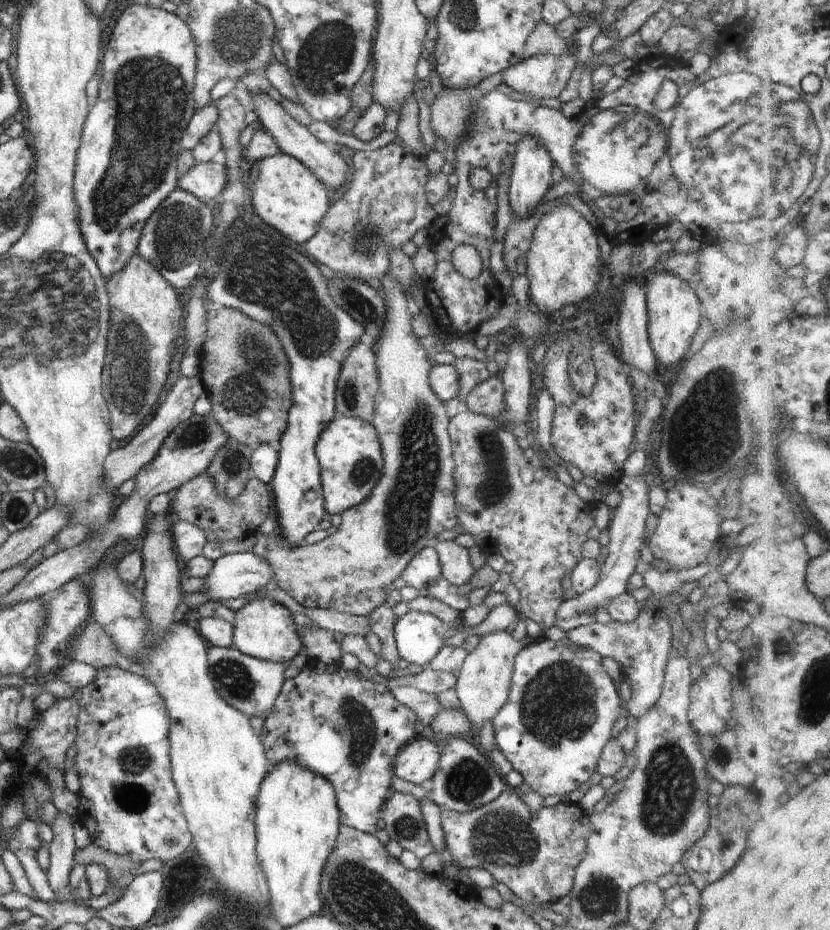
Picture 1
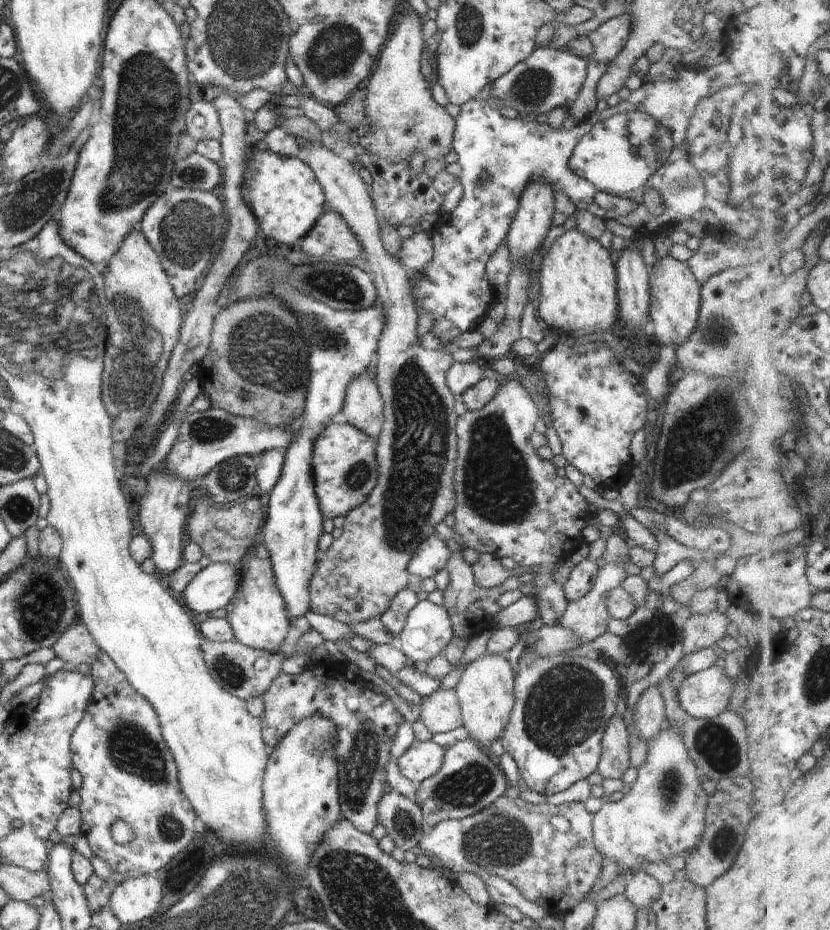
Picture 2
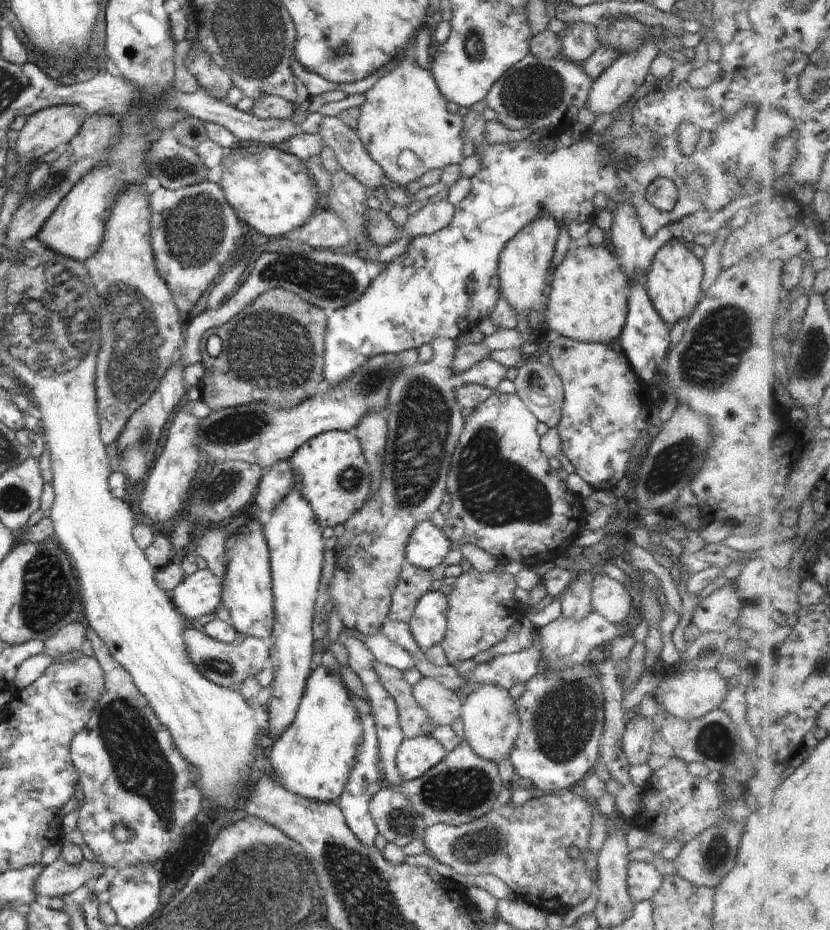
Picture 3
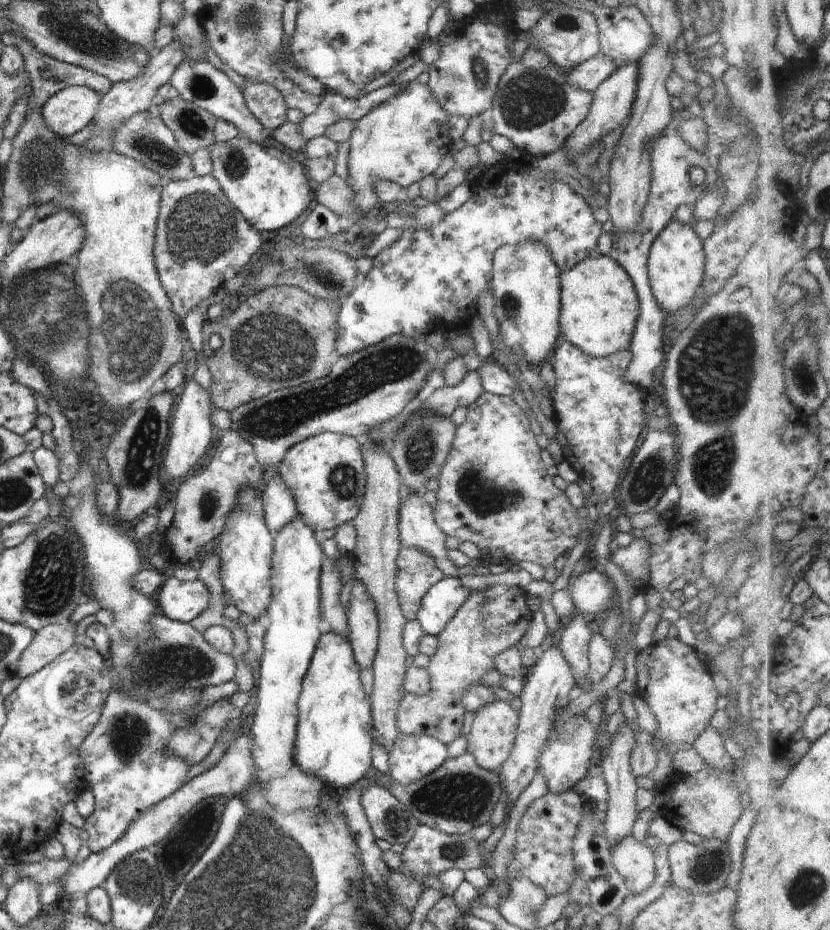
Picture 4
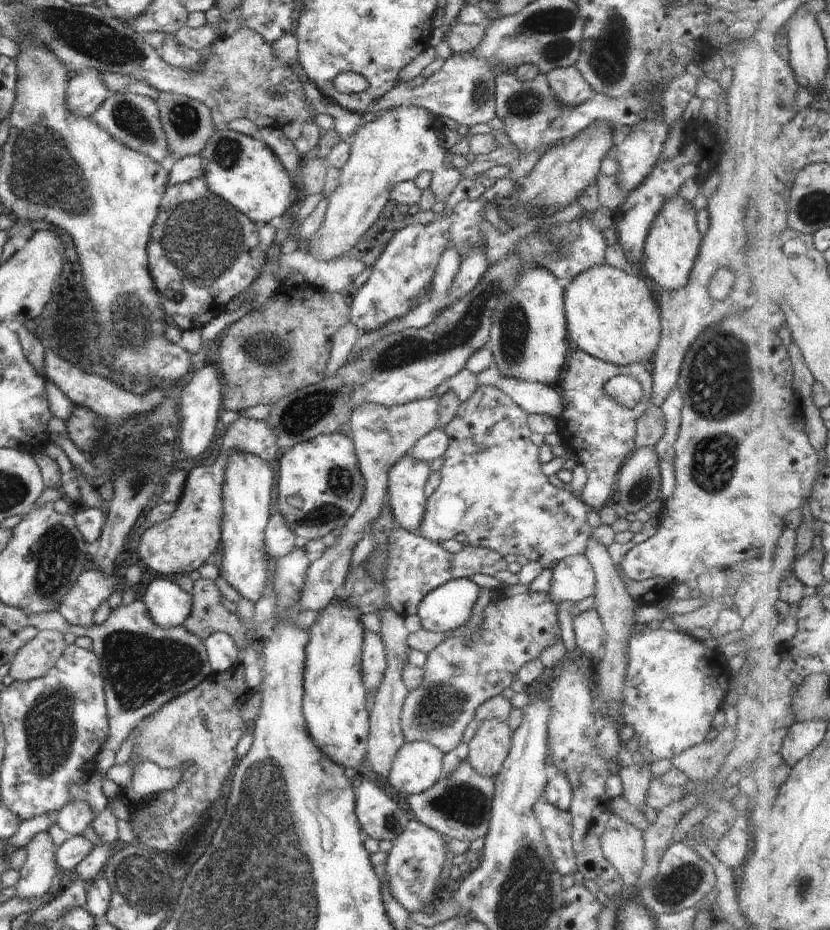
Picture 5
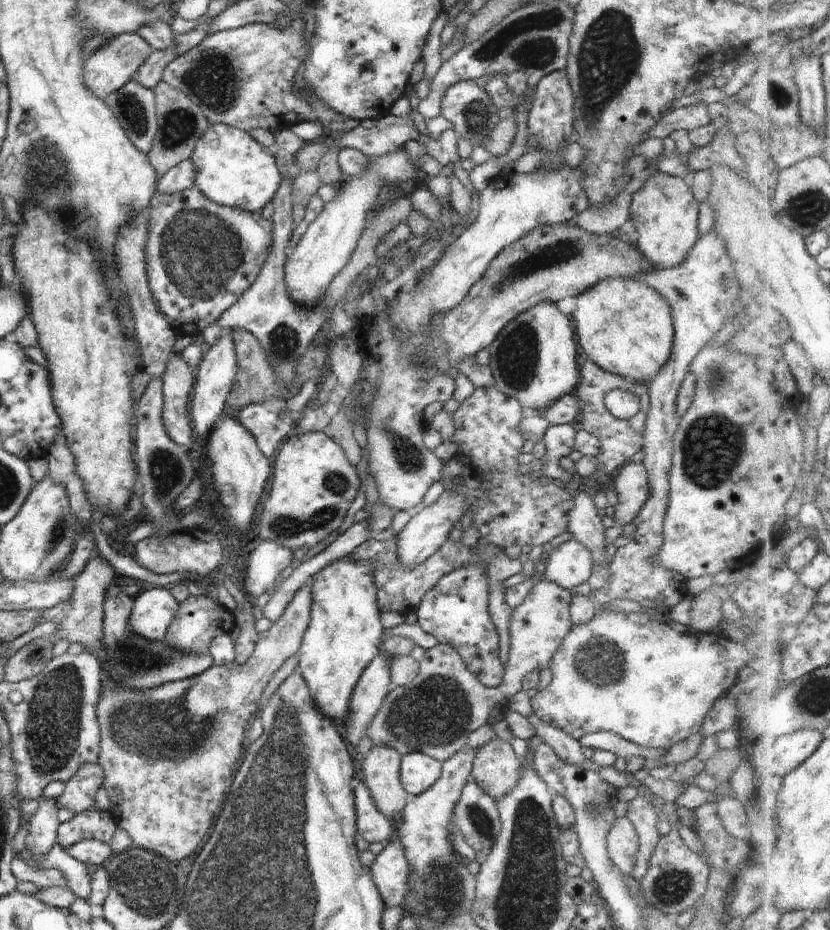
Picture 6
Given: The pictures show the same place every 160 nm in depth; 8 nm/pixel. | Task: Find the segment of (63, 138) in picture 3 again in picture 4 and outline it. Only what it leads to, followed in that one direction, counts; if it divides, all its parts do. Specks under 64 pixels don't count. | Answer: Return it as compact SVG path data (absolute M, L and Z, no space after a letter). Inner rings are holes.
M71 86L51 96L41 108L45 123L61 137L73 137L93 122L101 94L87 86Z

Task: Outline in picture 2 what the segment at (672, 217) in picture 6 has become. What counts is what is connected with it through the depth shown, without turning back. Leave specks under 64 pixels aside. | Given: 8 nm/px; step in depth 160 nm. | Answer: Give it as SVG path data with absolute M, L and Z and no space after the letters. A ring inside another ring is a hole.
M669 254L658 259L649 267L650 279L650 331L657 344L675 344L678 348L698 327L697 320L701 305L701 285L692 274L691 268Z

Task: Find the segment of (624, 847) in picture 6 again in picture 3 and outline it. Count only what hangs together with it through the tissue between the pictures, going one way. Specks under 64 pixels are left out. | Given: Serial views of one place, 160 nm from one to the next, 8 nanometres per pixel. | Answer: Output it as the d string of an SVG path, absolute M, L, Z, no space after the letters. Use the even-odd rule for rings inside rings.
M634 861L627 866L627 889L636 906L642 901L651 901L660 890L663 874L652 863Z

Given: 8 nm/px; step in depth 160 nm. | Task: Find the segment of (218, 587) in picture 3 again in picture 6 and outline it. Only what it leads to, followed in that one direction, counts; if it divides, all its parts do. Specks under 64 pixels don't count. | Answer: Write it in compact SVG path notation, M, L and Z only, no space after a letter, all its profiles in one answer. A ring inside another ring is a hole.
M144 587L136 595L129 614L129 632L147 641L162 642L178 607L169 587Z

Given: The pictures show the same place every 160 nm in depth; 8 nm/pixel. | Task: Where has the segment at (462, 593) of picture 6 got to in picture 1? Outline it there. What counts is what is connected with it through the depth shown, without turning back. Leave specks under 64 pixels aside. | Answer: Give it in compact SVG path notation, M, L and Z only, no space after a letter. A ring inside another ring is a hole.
M408 611L395 624L395 641L400 658L424 666L445 646L447 628L435 614Z

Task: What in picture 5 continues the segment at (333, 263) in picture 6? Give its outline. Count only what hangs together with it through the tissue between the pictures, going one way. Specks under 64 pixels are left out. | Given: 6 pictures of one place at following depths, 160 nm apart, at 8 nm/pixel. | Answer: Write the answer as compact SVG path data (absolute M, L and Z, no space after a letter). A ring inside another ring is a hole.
M419 107L396 108L382 117L357 128L349 139L351 153L341 168L340 182L327 197L323 223L308 239L306 252L318 260L334 260L345 256L362 234L366 234L386 202L395 184L413 181L421 172L434 172L444 164L445 150L438 144L436 116Z

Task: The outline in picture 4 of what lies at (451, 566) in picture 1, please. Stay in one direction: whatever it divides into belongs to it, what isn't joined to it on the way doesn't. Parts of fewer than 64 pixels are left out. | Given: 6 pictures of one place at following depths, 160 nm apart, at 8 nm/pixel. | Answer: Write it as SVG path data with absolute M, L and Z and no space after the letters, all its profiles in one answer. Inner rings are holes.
M492 585L485 589L471 592L464 604L450 619L446 628L437 636L438 644L435 653L429 658L426 668L429 672L431 687L425 695L413 695L406 693L397 710L397 725L401 733L405 735L428 735L436 738L442 744L448 746L454 742L458 735L464 731L464 713L467 711L461 703L461 695L472 685L480 685L482 676L486 672L496 669L494 658L518 644L520 639L530 628L532 611L526 603L522 588L509 585Z

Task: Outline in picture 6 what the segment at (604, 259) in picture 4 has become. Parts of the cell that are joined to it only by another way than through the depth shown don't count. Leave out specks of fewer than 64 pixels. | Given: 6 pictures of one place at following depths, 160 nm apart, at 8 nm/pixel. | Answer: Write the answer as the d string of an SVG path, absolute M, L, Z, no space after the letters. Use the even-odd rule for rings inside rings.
M624 277L600 281L579 294L576 299L576 309L569 318L572 320L577 342L588 359L613 375L634 383L650 384L671 358L674 329L668 301L642 280Z

